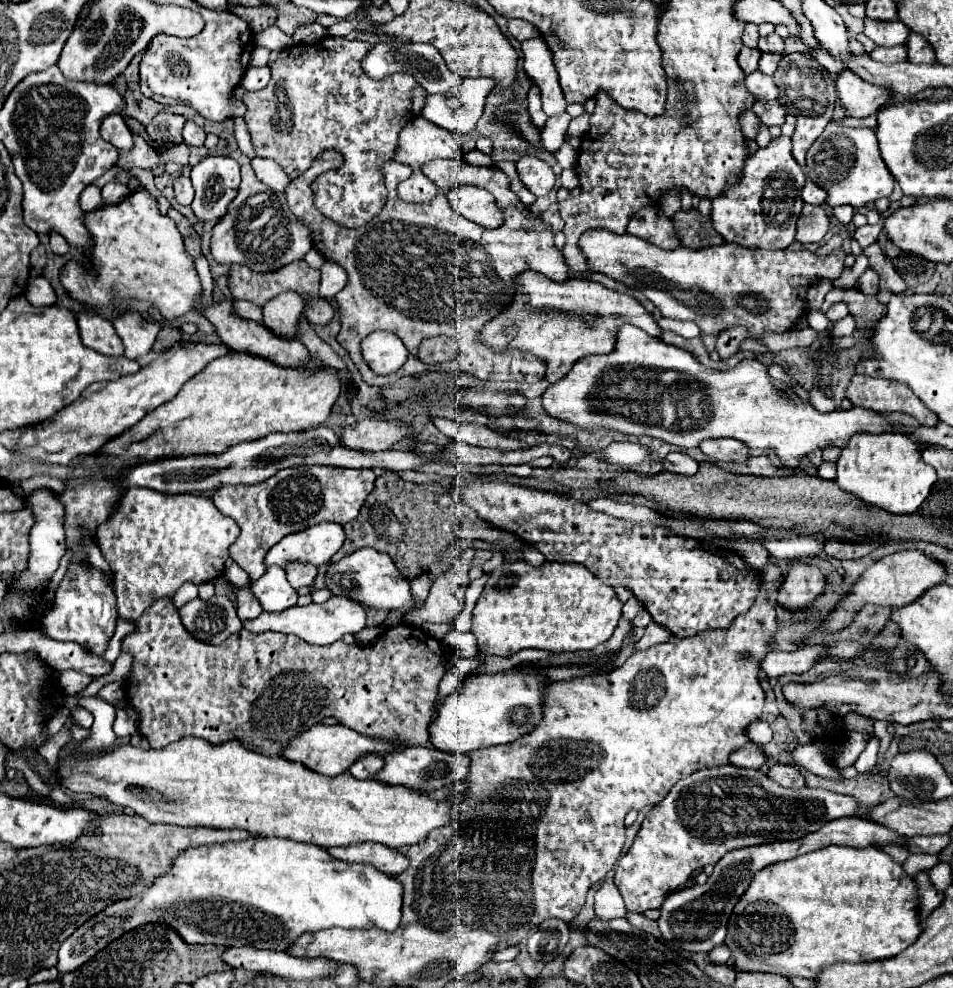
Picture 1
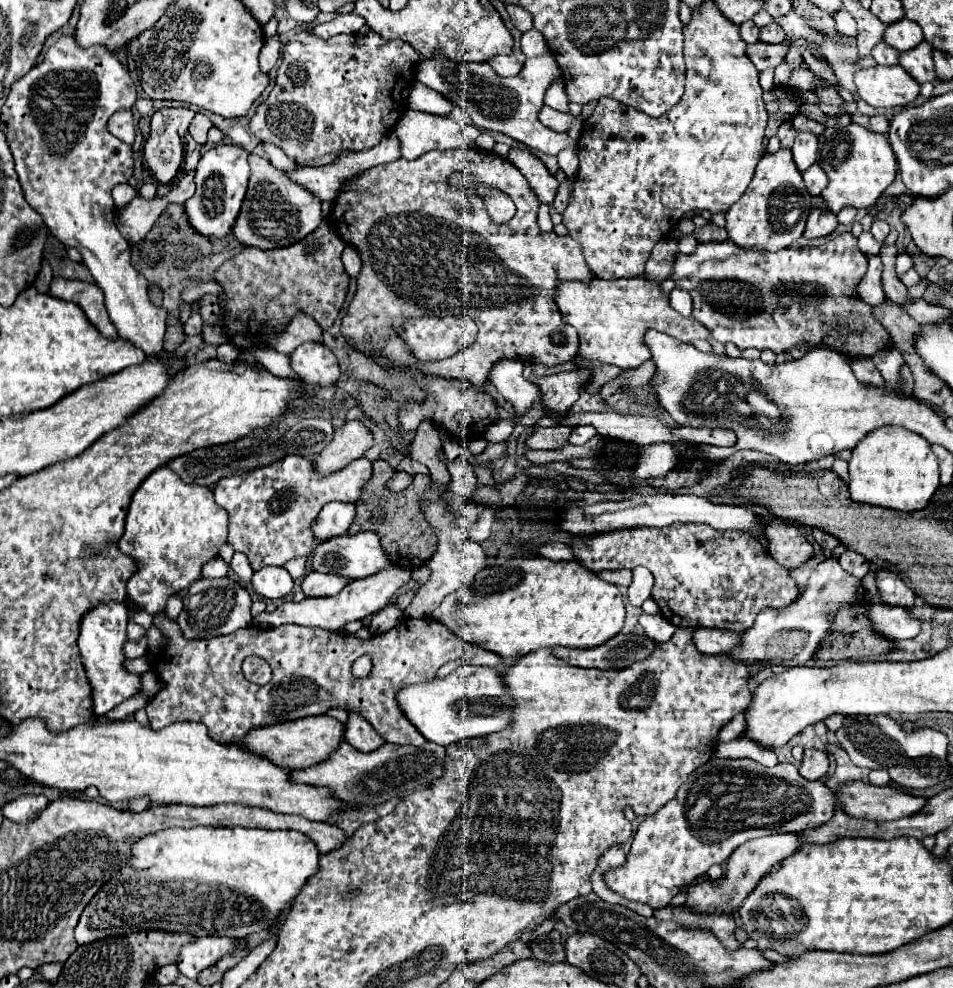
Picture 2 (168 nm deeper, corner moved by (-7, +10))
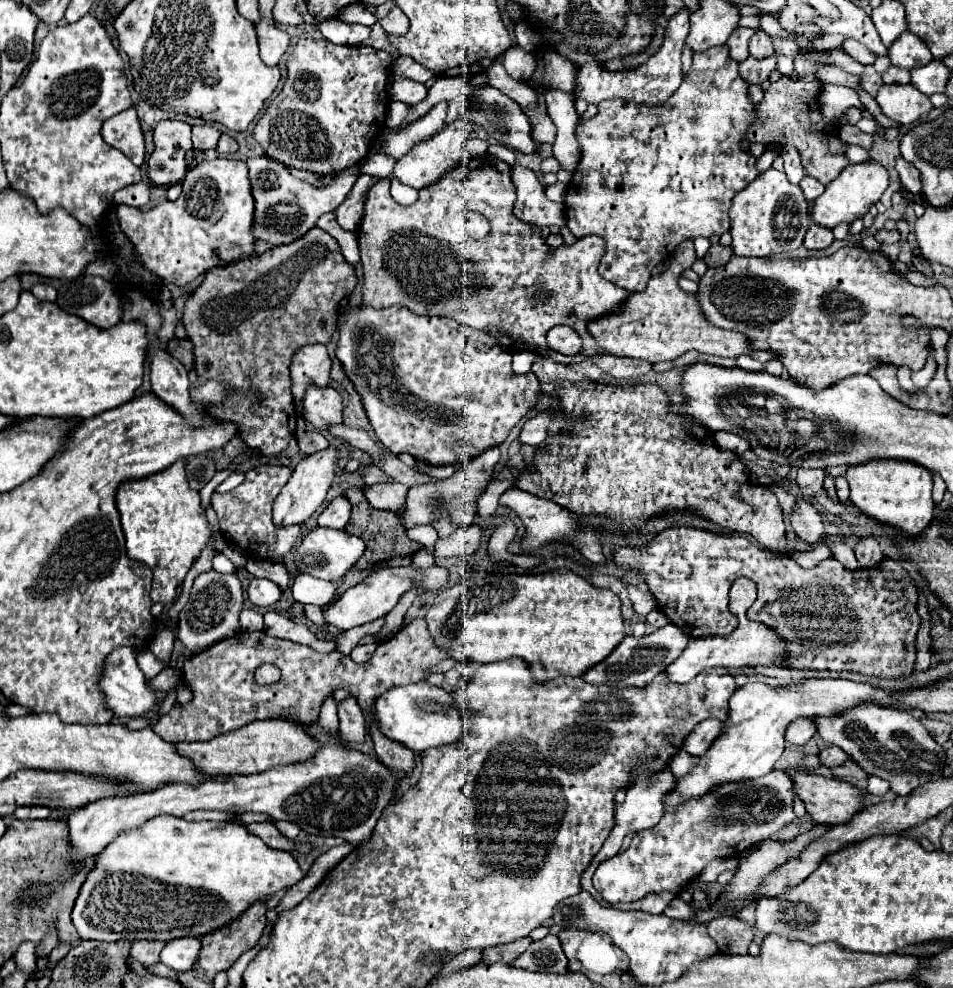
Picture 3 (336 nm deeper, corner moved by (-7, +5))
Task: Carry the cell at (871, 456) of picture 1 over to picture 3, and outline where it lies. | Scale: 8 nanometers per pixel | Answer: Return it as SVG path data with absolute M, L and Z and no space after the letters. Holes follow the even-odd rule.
M879 459L869 461L857 467L849 467L847 471L849 481L849 501L867 517L877 519L879 523L893 525L901 529L909 537L921 535L933 519L935 503L931 499L931 473L925 467L917 467L913 463L893 461L893 459Z

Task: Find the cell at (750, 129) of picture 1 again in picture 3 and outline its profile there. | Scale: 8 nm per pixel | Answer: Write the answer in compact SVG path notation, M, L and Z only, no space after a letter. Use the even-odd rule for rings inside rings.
M799 25L799 27L795 27L795 33L791 33L791 35L793 35L793 41L797 43L797 49L801 53L793 59L795 73L799 75L799 81L793 81L789 75L781 75L781 79L777 83L769 85L761 103L757 103L755 123L753 123L753 127L749 127L749 135L745 135L745 139L747 139L747 143L763 143L763 145L777 143L777 145L797 147L801 161L803 161L805 175L815 177L823 185L827 185L845 169L845 165L849 165L849 159L845 153L837 153L837 155L831 153L827 147L829 139L839 137L841 123L823 119L821 107L819 107L819 93L821 93L823 85L817 79L817 71L819 71L821 63L809 61L805 57L807 53L823 51L823 49L813 47L813 41L819 39L823 33L817 25Z

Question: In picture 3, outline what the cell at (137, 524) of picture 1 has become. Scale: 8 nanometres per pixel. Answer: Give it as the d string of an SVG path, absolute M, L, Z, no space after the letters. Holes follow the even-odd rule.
M177 461L153 477L125 481L115 499L127 539L127 555L135 561L143 561L153 571L151 599L165 605L173 603L189 567L199 557L211 535L207 517L199 503L199 493L187 483L185 463Z

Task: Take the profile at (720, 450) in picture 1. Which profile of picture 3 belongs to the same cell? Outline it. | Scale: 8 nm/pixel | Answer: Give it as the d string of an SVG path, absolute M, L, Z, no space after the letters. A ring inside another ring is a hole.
M717 431L715 441L717 441L719 449L731 451L731 453L737 453L737 455L743 455L751 447L749 439L741 437L741 435L735 435L735 433L727 433L727 431Z

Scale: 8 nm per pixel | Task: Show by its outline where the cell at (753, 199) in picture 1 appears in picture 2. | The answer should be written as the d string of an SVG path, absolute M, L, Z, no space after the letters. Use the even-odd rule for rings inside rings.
M779 148L775 154L765 154L755 170L755 176L745 190L745 194L725 212L725 228L729 238L747 248L777 252L787 248L793 240L801 238L805 222L811 210L811 194L805 190L803 174L793 164L793 154L789 148Z

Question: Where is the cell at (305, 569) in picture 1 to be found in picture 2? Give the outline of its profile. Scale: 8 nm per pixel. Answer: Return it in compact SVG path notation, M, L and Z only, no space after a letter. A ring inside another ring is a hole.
M287 456L267 468L259 468L251 474L239 474L239 476L229 476L219 480L219 484L215 486L215 502L225 508L229 512L229 544L235 548L235 552L243 552L249 558L251 568L257 572L269 564L273 566L281 566L293 558L311 558L313 554L313 544L315 538L311 534L311 522L315 520L315 516L319 514L319 510L333 502L359 502L361 498L361 488L365 486L365 482L369 482L371 478L371 460L367 458L357 458L355 462L351 462L349 466L345 466L343 470L337 470L333 474L321 476L317 474L317 470L313 470L313 462L303 458L303 456Z

